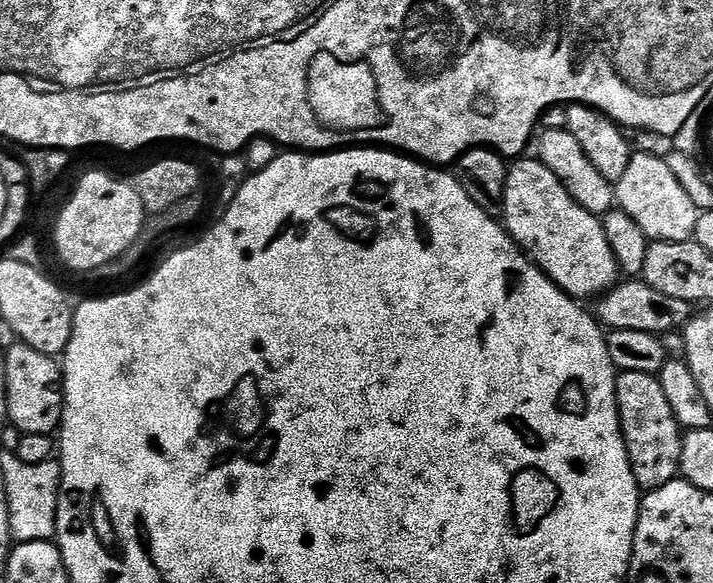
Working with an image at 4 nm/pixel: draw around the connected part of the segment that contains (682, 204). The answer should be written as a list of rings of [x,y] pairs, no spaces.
[[[643,154],[633,155],[626,166],[626,174],[615,181],[614,200],[619,211],[628,215],[649,241],[691,241],[696,235],[696,203],[686,194],[684,187],[670,170],[667,159]]]

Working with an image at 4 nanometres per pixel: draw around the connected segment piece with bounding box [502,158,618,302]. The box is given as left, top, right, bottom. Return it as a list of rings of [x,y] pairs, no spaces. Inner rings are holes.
[[[539,158],[528,159],[517,159],[504,178],[505,232],[569,296],[580,302],[587,296],[603,296],[618,280],[616,259],[606,242],[603,223],[574,202],[558,177]]]

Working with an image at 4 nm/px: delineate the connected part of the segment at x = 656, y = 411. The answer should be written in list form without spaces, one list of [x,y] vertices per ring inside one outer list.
[[[620,372],[616,377],[616,410],[632,474],[641,489],[651,490],[677,479],[682,429],[666,402],[659,379],[650,374]]]

